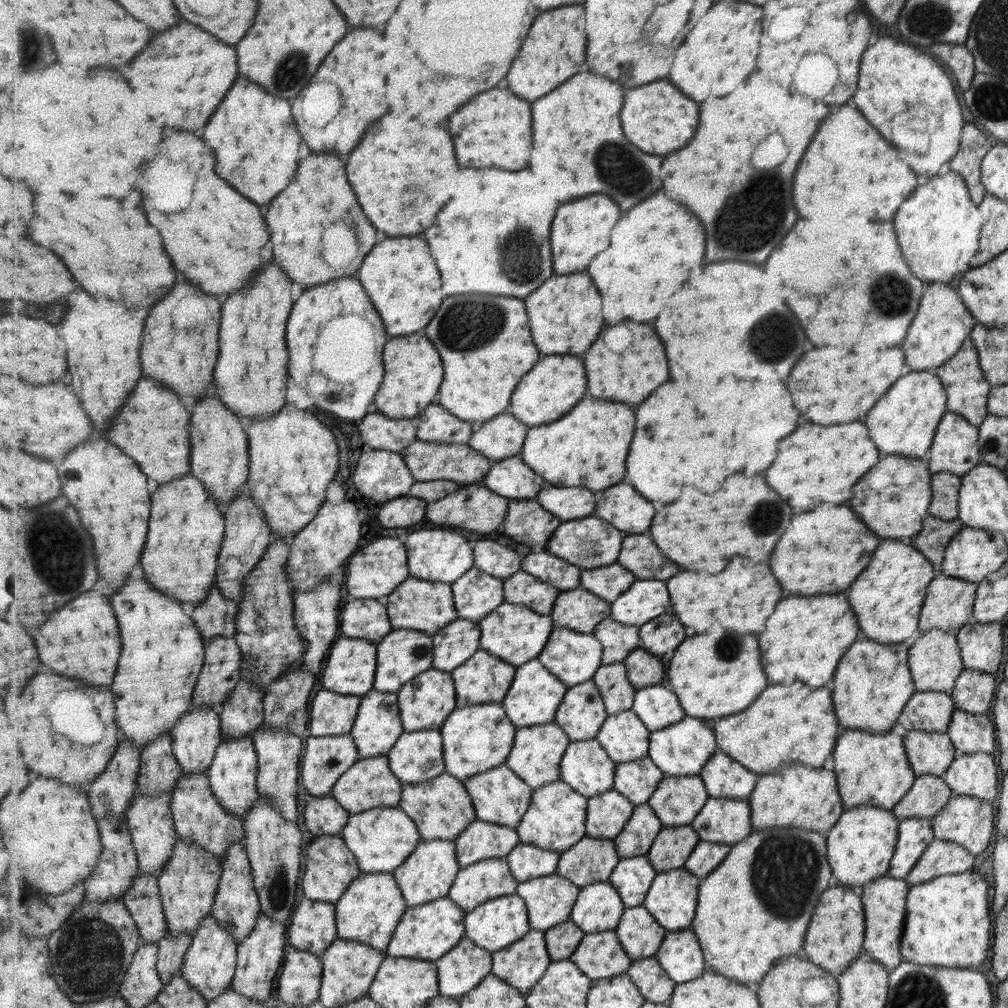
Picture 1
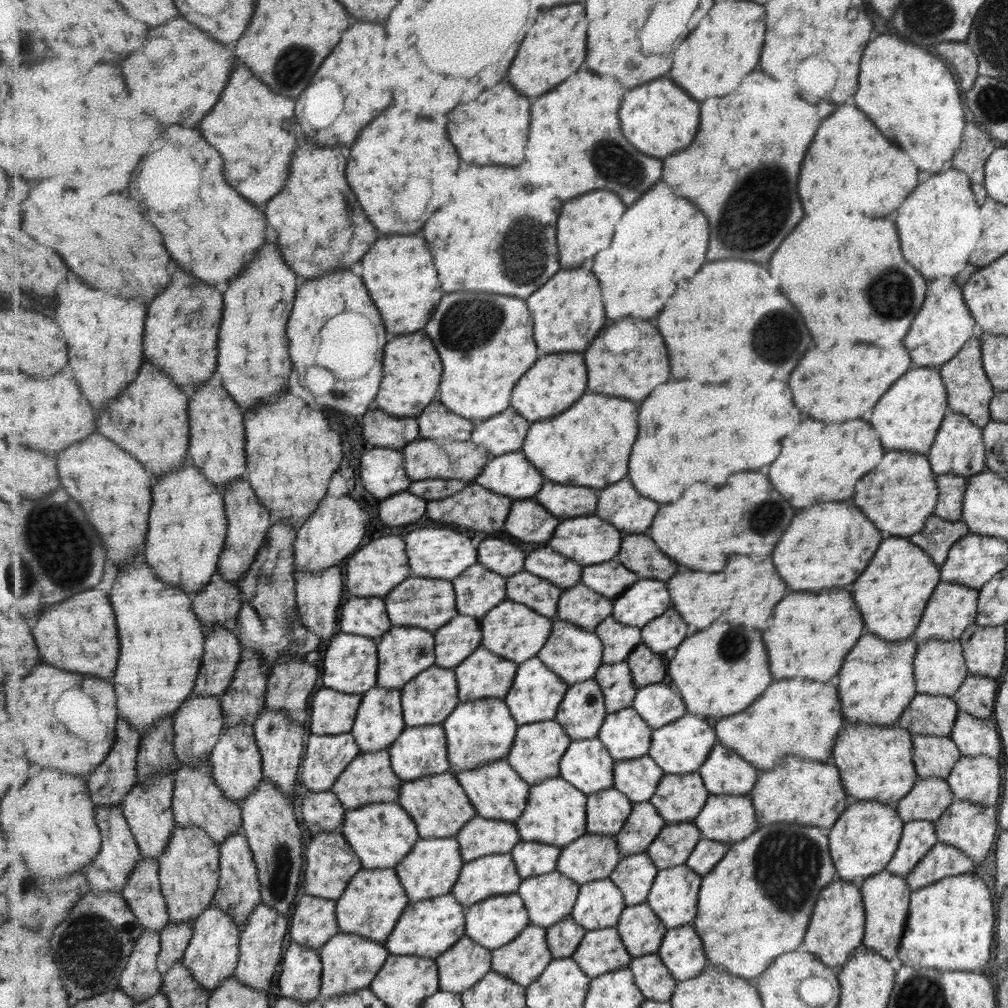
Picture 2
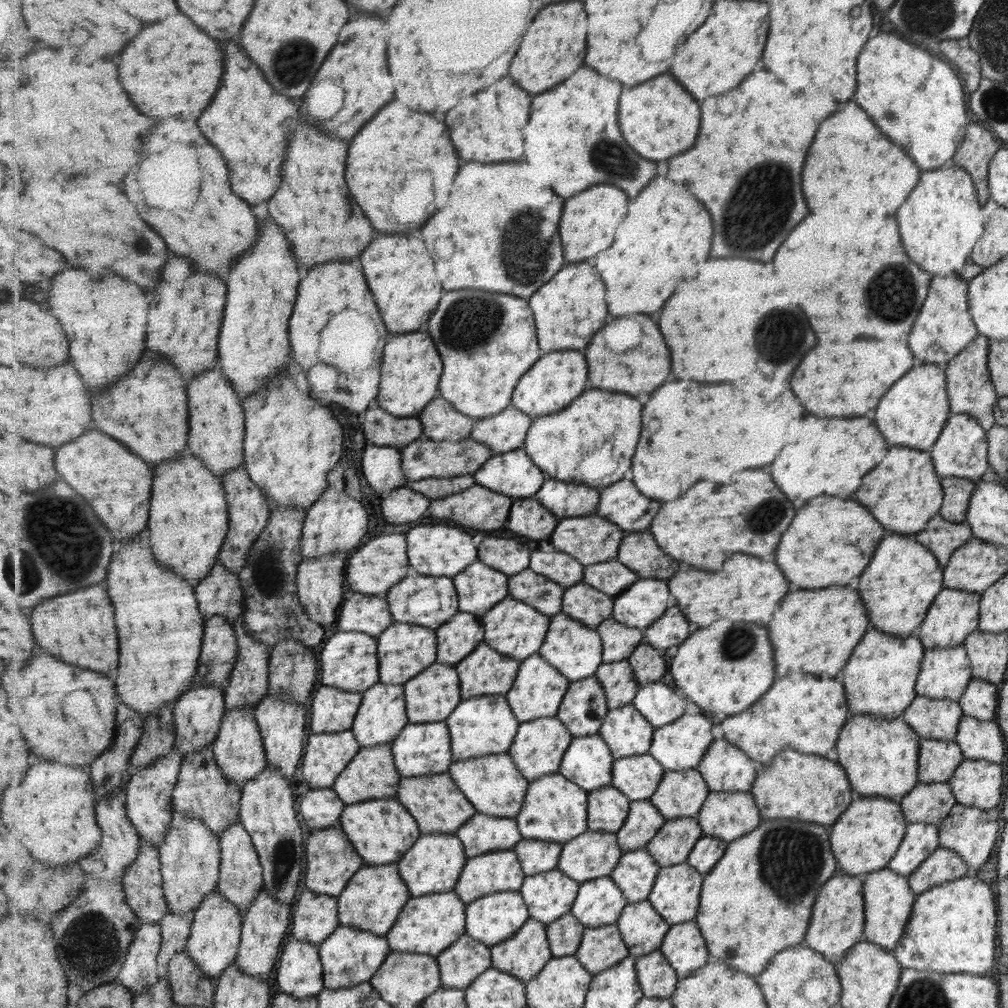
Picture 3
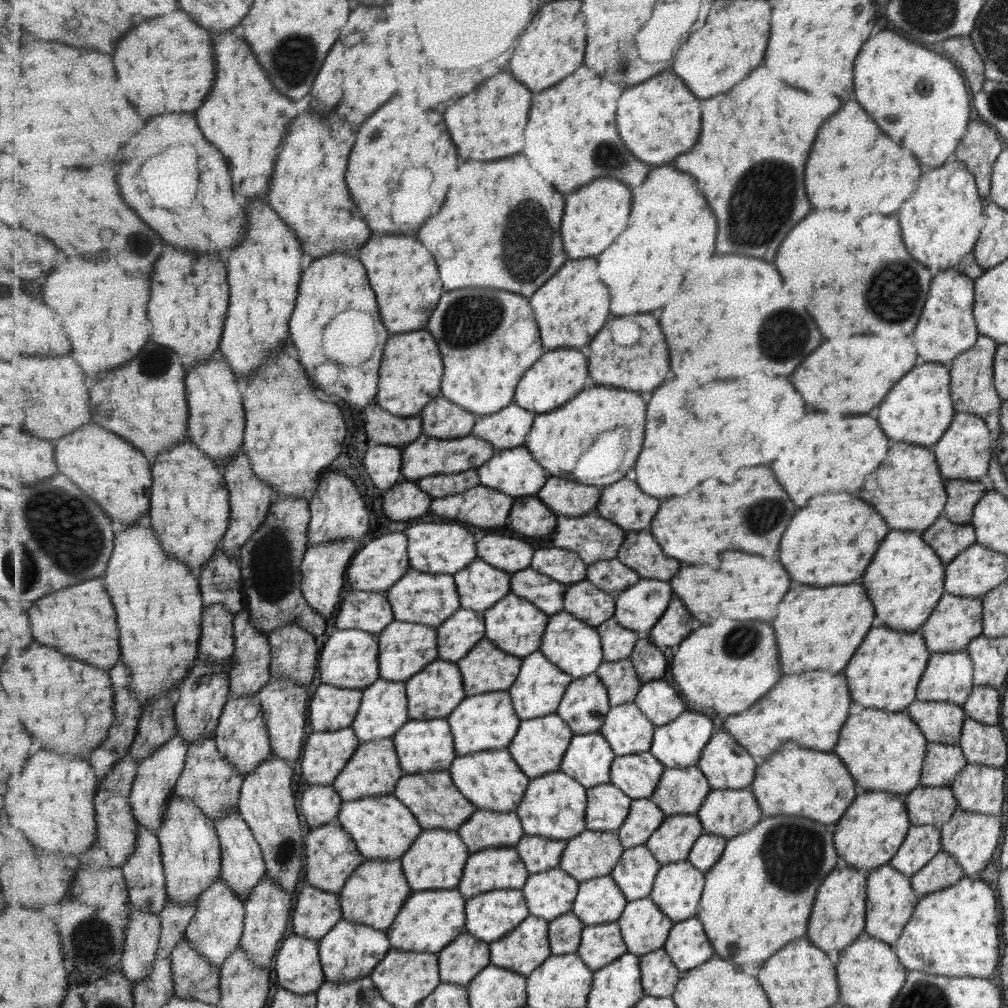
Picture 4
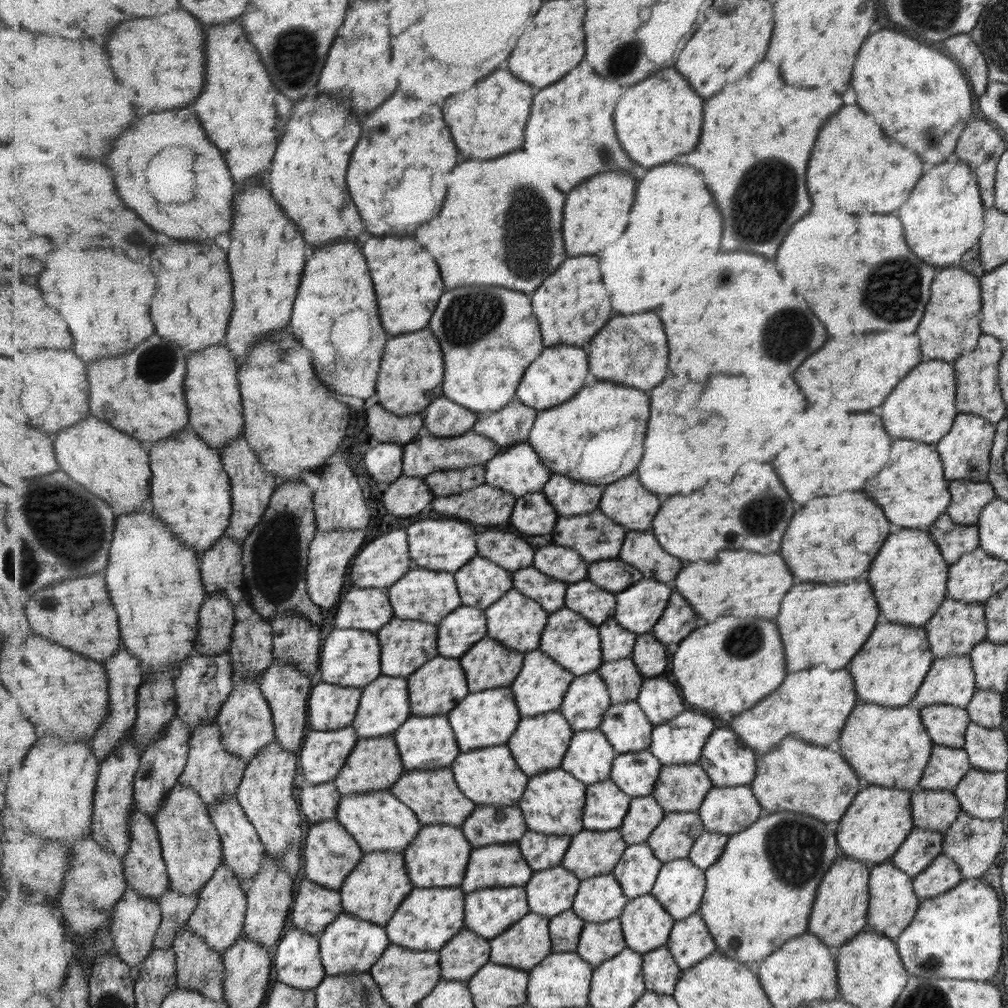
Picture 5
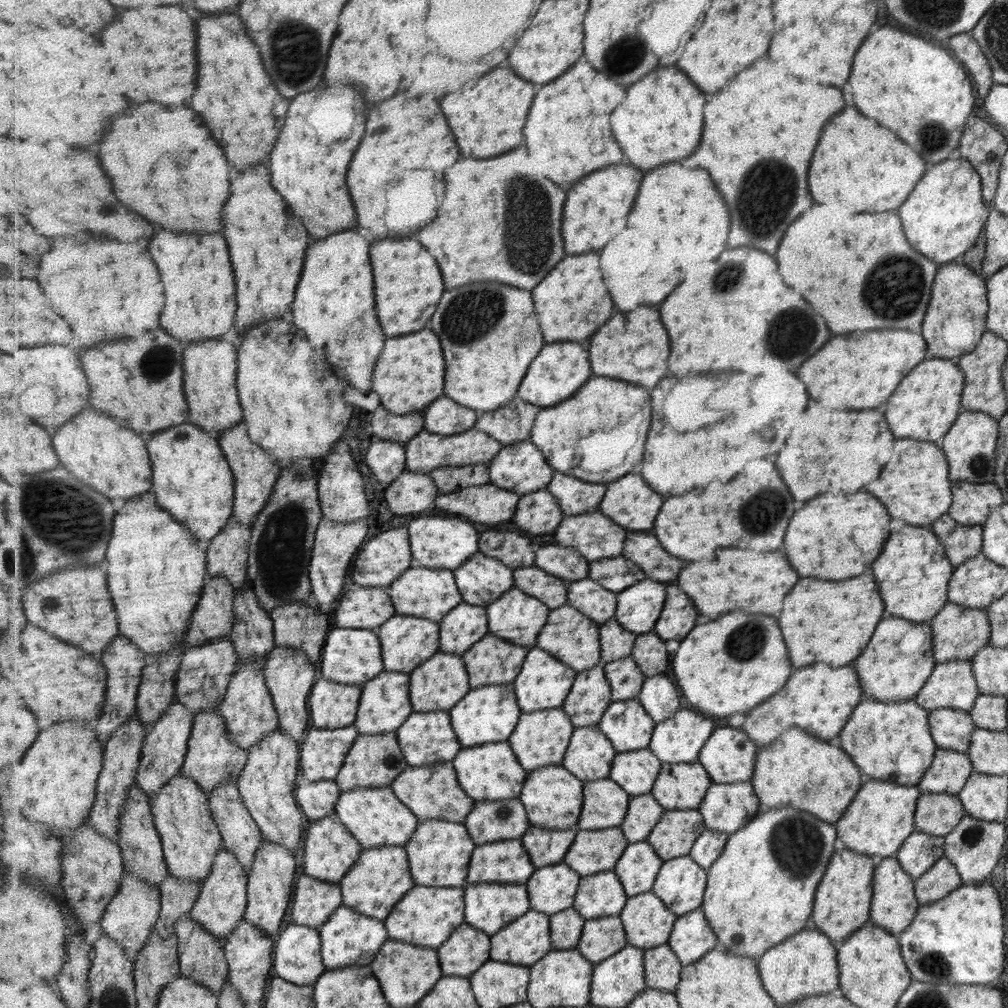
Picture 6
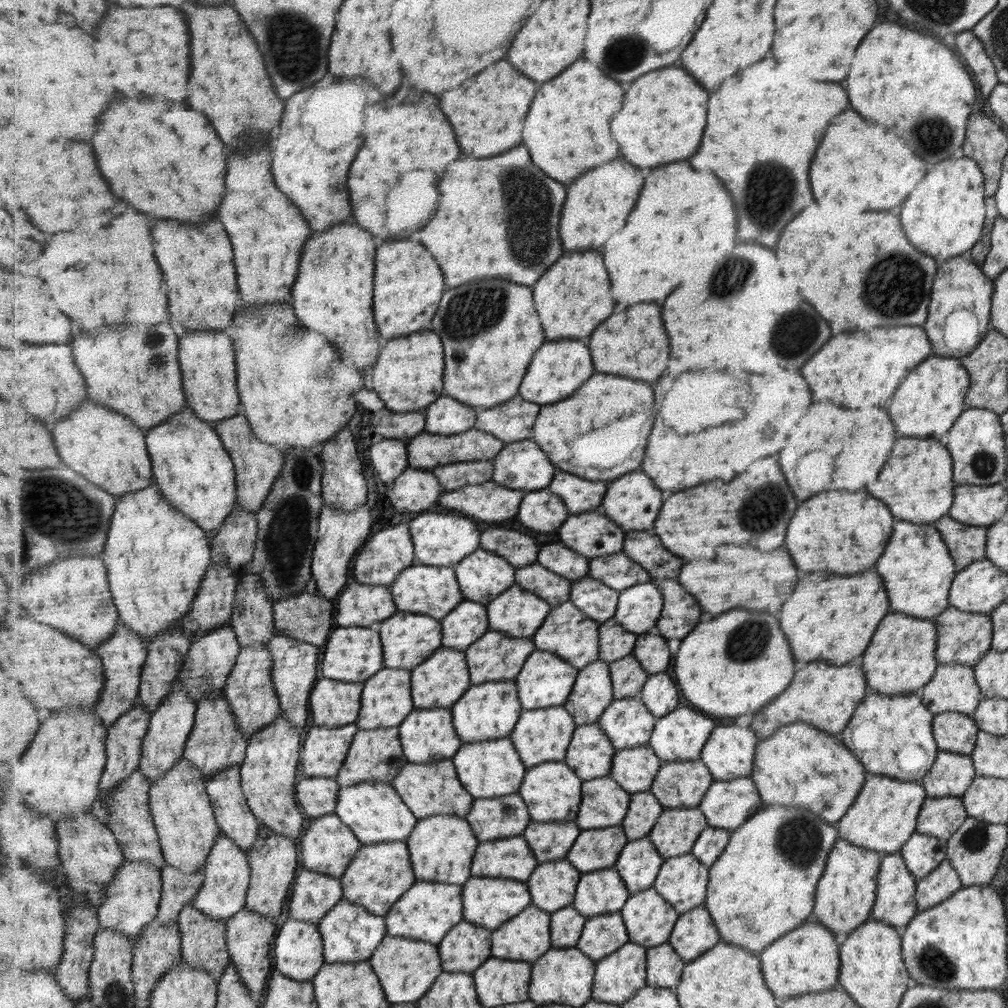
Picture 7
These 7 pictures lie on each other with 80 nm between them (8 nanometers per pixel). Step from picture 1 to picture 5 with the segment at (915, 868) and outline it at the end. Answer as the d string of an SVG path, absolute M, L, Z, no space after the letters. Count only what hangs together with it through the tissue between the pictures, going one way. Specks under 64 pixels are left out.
M939 853L923 871L911 879L913 893L921 900L948 892L957 886L962 876L953 860Z

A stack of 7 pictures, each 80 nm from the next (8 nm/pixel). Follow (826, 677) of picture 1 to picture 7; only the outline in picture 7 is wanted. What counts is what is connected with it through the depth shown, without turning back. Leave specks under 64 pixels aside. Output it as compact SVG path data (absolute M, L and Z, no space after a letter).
M875 570L861 572L861 576L807 574L801 578L791 602L785 604L781 626L793 644L797 662L825 658L827 664L845 664L865 650L875 626L887 614L887 608L885 588Z

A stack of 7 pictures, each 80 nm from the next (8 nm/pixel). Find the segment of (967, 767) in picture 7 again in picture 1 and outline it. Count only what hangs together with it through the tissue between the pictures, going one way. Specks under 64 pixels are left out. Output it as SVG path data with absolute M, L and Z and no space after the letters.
M902 731L903 749L913 774L942 776L957 752L946 733Z

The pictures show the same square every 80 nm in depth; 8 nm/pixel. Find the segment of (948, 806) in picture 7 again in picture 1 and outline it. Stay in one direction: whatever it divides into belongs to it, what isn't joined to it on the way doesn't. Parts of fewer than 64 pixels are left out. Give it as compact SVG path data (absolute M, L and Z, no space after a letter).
M917 775L909 790L890 811L899 821L909 817L931 819L945 806L951 794L942 778L933 775Z

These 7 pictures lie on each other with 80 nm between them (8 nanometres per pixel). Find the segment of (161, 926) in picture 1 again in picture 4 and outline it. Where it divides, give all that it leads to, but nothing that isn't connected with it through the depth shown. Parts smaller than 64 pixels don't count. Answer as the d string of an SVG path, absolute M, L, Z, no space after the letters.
M138 825L138 841L135 854L122 866L124 877L128 883L130 904L141 910L150 910L160 914L168 903L167 876L161 854L160 837L157 832L151 832L146 826Z

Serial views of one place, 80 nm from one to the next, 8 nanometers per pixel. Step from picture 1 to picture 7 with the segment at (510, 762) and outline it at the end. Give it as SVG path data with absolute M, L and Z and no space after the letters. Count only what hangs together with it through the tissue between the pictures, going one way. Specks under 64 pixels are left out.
M564 705L523 710L516 728L509 737L520 753L521 761L529 769L547 762L566 761L577 727L572 713Z

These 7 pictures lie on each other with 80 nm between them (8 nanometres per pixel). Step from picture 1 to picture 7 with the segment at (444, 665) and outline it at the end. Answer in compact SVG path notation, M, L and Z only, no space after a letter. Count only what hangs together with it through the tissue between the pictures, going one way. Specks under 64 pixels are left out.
M475 602L459 604L441 624L445 628L443 646L467 650L489 631L488 608Z

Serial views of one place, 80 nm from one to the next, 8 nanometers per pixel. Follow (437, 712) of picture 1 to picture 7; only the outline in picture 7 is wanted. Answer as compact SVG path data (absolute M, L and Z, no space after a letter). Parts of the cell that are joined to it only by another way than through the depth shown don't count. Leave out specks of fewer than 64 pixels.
M439 648L423 664L412 670L412 697L416 708L449 708L472 687L468 657L465 652Z

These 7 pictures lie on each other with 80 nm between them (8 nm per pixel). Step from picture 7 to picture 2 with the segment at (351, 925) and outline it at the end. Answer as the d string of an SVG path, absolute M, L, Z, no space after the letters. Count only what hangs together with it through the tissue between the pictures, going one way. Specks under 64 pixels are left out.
M347 932L336 934L327 944L324 944L319 953L324 964L320 990L320 996L324 1000L353 994L369 987L391 954L385 943Z

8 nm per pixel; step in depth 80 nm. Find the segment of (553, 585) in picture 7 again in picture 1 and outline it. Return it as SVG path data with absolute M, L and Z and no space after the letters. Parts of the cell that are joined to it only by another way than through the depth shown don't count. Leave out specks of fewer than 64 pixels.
M516 572L515 576L504 579L504 597L507 602L533 608L545 616L552 616L559 592L560 589L541 582L529 572Z

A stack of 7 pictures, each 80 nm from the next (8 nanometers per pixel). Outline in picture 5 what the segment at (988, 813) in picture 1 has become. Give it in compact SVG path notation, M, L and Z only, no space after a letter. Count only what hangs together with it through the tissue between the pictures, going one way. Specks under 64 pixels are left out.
M960 810L941 835L941 853L953 860L963 879L977 879L999 852L1003 843L1004 827L1001 819L980 819Z

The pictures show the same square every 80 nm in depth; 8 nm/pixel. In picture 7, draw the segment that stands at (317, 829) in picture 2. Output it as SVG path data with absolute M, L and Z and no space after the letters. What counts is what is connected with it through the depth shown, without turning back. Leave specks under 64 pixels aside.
M303 776L297 781L297 800L313 819L335 813L339 798L340 784L336 778Z

